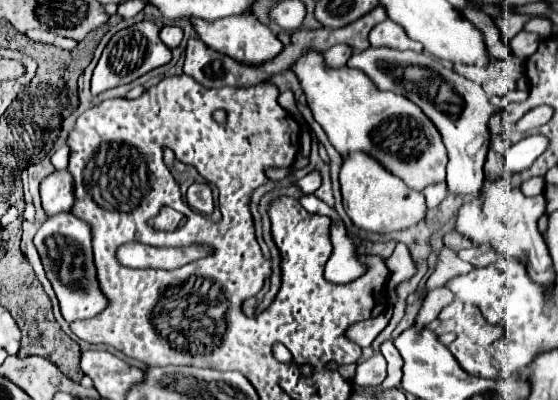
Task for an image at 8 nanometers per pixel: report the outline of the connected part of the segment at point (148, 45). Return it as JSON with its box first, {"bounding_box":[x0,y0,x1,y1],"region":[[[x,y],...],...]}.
{"bounding_box":[92,20,172,96],"region":[[[142,20],[130,28],[124,28],[120,32],[116,32],[112,36],[112,40],[106,44],[100,60],[98,60],[98,66],[94,70],[94,76],[92,76],[92,94],[98,96],[100,92],[106,92],[110,88],[116,88],[116,86],[122,86],[122,84],[128,84],[140,76],[144,76],[146,72],[158,68],[158,66],[164,66],[172,60],[172,52],[170,48],[160,40],[160,28],[150,22],[150,20]]]}

